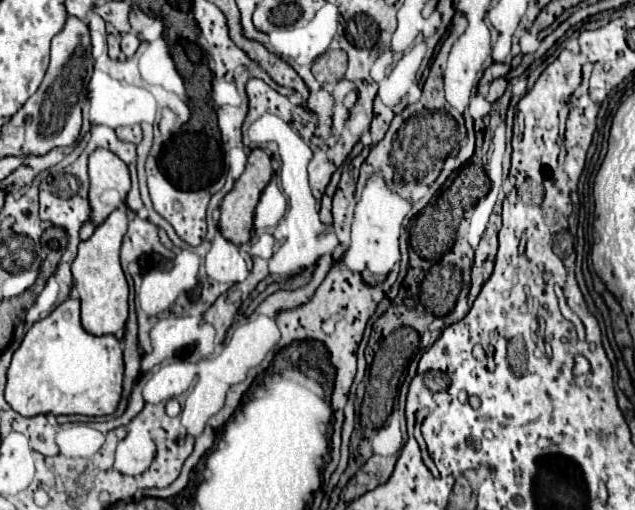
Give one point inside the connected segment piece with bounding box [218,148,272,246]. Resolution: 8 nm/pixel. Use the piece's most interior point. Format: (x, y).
(237, 209)

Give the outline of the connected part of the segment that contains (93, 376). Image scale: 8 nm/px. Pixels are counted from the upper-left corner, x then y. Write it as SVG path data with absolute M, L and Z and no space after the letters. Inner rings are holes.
M64 300L24 336L6 372L6 402L22 416L82 414L106 416L120 402L124 378L122 346L112 336L92 336L80 324L80 302Z

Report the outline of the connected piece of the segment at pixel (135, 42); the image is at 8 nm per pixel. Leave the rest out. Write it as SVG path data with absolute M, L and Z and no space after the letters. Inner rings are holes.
M128 32L128 34L122 34L122 42L120 42L120 46L122 46L122 52L124 52L124 56L134 56L134 52L138 50L138 46L140 46L140 40L138 40L138 36L134 34L134 32Z

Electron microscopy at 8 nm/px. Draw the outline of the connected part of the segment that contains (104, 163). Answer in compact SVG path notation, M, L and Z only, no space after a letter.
M96 148L88 158L90 176L90 220L86 224L102 224L110 212L124 208L130 190L130 174L126 164L110 150Z

